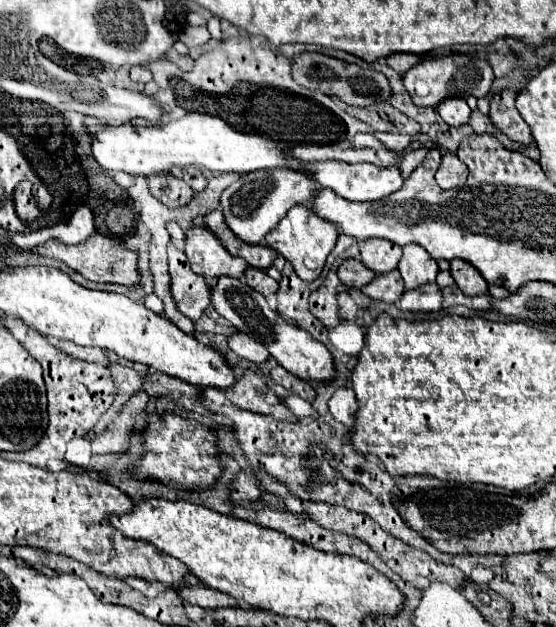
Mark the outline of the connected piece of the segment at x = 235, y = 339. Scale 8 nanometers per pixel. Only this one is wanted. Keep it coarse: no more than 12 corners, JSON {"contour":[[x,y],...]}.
{"contour":[[242,332],[228,336],[230,350],[254,364],[268,360],[268,350]]}

